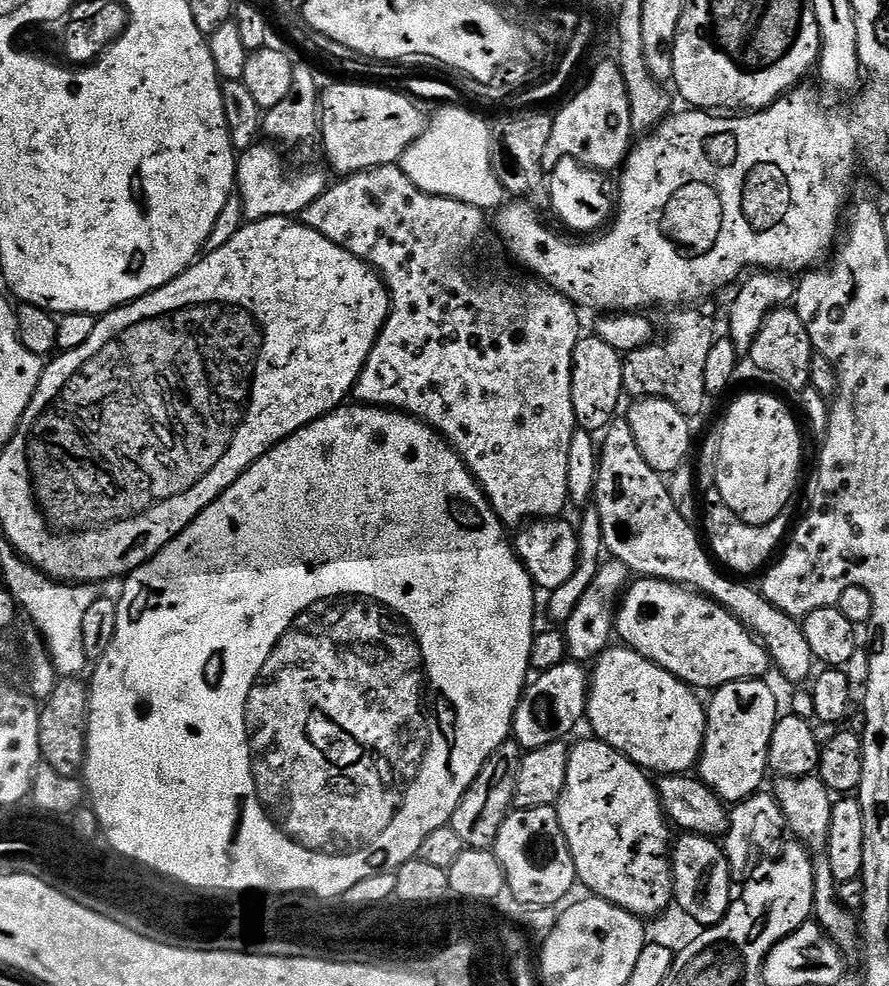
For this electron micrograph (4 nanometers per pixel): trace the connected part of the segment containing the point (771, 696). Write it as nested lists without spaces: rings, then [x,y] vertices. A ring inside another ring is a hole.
[[[756,678],[723,684],[713,691],[705,709],[707,722],[696,770],[699,779],[728,804],[755,795],[768,772],[770,738],[780,710],[775,692],[764,682]]]

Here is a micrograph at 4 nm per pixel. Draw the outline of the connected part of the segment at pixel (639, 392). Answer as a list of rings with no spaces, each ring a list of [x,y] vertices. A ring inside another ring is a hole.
[[[684,306],[673,311],[676,313],[668,320],[668,337],[664,344],[653,342],[624,356],[624,391],[629,397],[665,400],[678,406],[680,413],[689,418],[695,418],[703,410],[704,400],[709,399],[706,390],[706,357],[710,355],[714,333],[711,322],[698,309],[696,306]]]

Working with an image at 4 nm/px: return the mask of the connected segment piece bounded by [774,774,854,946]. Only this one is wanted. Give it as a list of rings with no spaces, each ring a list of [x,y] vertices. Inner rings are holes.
[[[819,775],[803,776],[802,778],[779,777],[775,781],[774,795],[776,804],[780,807],[783,823],[793,832],[795,839],[803,844],[812,858],[814,870],[814,906],[812,915],[829,936],[840,946],[846,945],[848,939],[854,936],[854,916],[848,909],[840,905],[836,898],[838,882],[834,878],[834,870],[830,870],[828,857],[828,839],[830,838],[830,814],[834,803],[833,793],[822,781]]]

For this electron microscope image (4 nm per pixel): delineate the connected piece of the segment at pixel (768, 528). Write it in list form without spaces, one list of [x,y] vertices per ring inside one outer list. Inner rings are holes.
[[[715,490],[709,492],[708,509],[704,512],[705,533],[703,532],[703,535],[706,537],[706,544],[711,555],[729,573],[740,574],[736,572],[756,571],[759,573],[777,555],[778,549],[781,547],[782,541],[790,528],[790,523],[788,524],[789,517],[782,515],[765,524],[747,524],[742,522],[742,518],[738,518],[738,514],[734,514],[734,510],[730,510],[730,506],[724,504],[719,492]],[[706,535],[708,535],[708,540]]]

